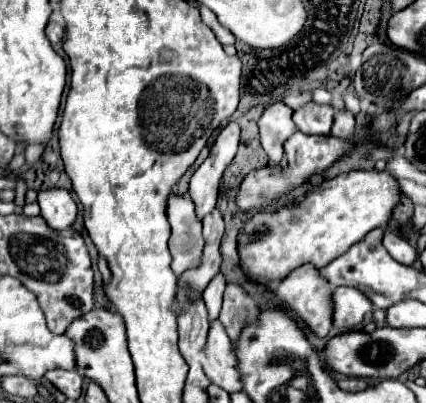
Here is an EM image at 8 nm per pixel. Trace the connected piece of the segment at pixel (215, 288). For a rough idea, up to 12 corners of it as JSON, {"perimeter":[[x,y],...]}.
{"perimeter":[[219,273],[203,291],[209,321],[219,317],[225,275]]}

